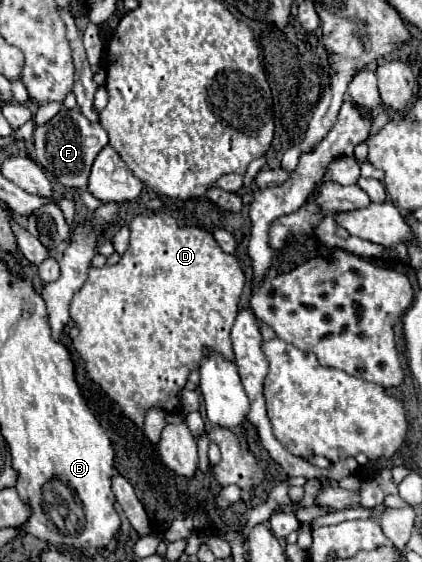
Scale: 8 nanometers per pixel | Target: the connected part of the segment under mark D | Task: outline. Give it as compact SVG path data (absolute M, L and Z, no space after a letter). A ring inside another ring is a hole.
M169 213L137 215L131 223L131 243L121 261L113 267L89 269L85 285L75 293L71 319L79 327L73 347L85 361L85 369L137 425L143 425L143 415L149 407L179 411L179 391L183 389L191 369L197 369L201 349L217 349L233 361L231 327L239 313L239 297L245 285L245 275L237 259L225 253L213 235L199 227L179 227Z

